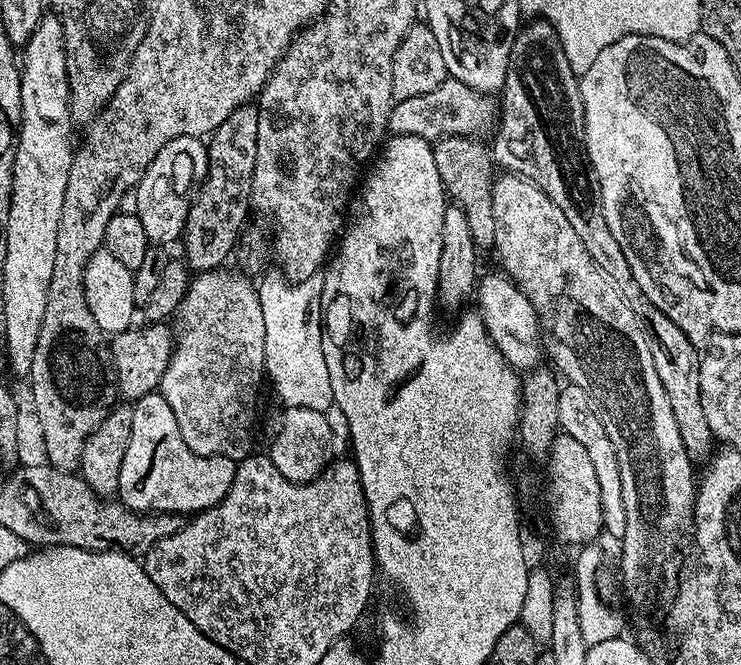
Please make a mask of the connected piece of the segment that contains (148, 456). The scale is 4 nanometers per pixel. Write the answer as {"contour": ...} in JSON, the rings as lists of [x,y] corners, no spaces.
{"contour":[[[159,391],[139,397],[132,404],[134,423],[130,430],[130,446],[122,458],[122,474],[118,477],[118,499],[130,510],[141,514],[178,512],[195,514],[212,508],[230,490],[237,461],[225,456],[194,454],[178,430],[174,410]]]}

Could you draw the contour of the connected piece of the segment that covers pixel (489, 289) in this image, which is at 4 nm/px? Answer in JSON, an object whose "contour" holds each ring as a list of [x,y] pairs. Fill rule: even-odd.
{"contour":[[[507,275],[484,276],[478,280],[474,300],[480,303],[482,327],[487,330],[489,338],[498,346],[508,363],[517,370],[531,370],[541,363],[542,329],[540,319],[526,294],[508,278]]]}

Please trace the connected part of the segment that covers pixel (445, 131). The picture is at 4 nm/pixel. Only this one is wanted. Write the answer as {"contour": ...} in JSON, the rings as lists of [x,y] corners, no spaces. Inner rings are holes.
{"contour":[[[451,78],[444,80],[442,86],[430,90],[430,94],[418,94],[418,98],[395,101],[388,119],[388,132],[397,136],[420,136],[435,142],[441,136],[483,137],[483,132],[491,133],[498,124],[498,104],[491,95],[475,92],[466,82]]]}

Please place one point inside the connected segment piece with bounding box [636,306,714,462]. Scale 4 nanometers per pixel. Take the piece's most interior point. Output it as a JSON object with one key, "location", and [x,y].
{"location":[677,360]}

